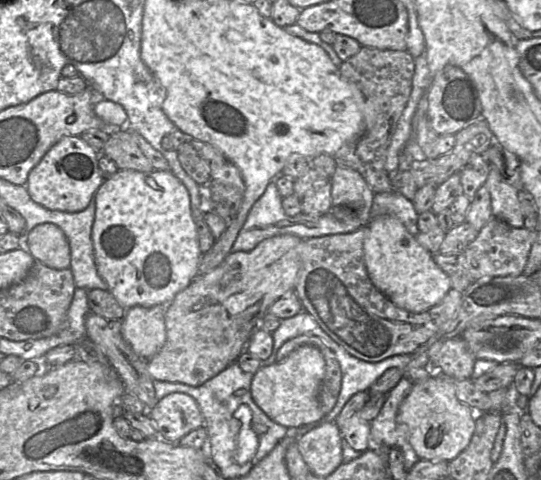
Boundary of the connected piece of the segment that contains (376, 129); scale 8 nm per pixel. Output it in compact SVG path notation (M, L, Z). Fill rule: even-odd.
M361 46L357 54L344 60L340 66L342 76L363 95L364 122L360 135L344 144L333 157L337 165L358 171L375 194L395 191L386 170L386 156L392 134L410 97L414 60L407 50Z

